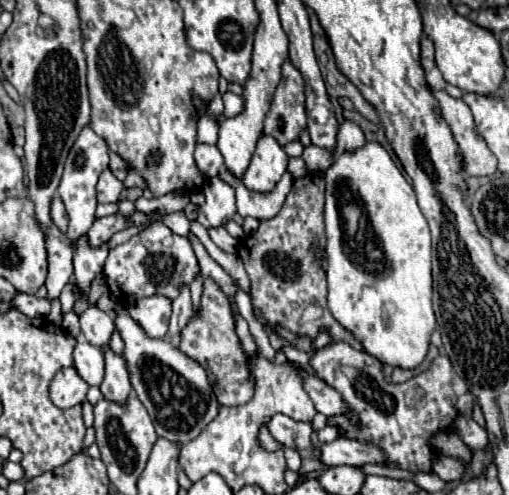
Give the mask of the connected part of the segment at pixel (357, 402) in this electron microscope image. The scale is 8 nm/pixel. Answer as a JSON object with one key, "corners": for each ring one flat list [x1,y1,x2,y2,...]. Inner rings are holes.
{"corners":[[333,342,333,344,327,344,319,350,315,350,309,358,309,364,327,386,331,386,333,390,337,390,343,396,343,400,347,404,349,412,329,416,329,424,335,426,343,438,355,440,355,436,357,436,357,440,361,440,361,442,371,442,371,444,379,446,387,456,385,466,389,466,389,468,401,468,401,470,409,470,409,472,431,472,433,448,429,446,429,440,435,432,453,430,453,420,457,418,457,406,455,406,457,394,453,390,453,370,451,370,451,362,447,356,439,354,425,372,421,372,401,384,387,382,387,378,383,376,383,364,367,352,359,352,359,350,351,348,347,342]]}

